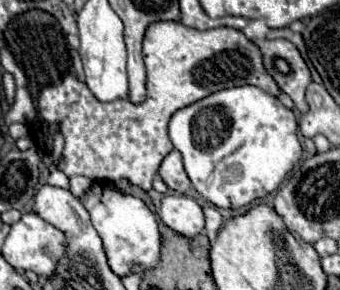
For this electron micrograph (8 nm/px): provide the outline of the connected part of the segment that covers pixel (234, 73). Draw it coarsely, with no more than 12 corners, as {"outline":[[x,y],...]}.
{"outline":[[149,24],[147,98],[103,104],[73,72],[42,88],[57,170],[143,190],[173,150],[177,110],[253,84],[259,48],[235,28]]}

